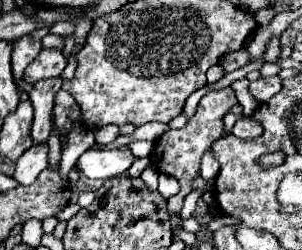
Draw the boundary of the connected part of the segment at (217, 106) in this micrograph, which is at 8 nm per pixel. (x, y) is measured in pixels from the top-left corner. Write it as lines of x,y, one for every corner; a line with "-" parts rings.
223,87
219,91
209,91
197,107
197,113
189,119
189,123
183,129
169,129
167,133
163,133
157,143
155,143
155,151
151,155
153,167
159,173
167,173
171,177
175,177
181,183
179,193
167,200
167,210
170,215
180,217
180,211
187,193
191,191
191,179
195,175
199,175
199,165
201,165
201,157
203,153
211,147
213,141
217,141
223,135
223,115
237,103
235,99
235,91
231,87

